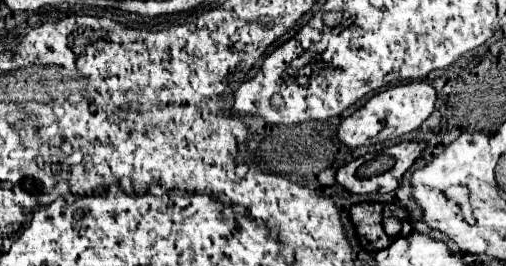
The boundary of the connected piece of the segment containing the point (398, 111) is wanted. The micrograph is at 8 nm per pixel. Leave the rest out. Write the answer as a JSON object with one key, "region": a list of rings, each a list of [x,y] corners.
{"region":[[[427,82],[401,84],[401,86],[375,94],[371,100],[367,100],[367,104],[363,104],[359,110],[343,118],[341,124],[337,126],[335,136],[339,144],[343,144],[345,148],[359,148],[367,144],[383,128],[391,128],[395,136],[403,136],[417,130],[429,118],[429,114],[433,112],[433,106],[435,106],[435,90]]]}

